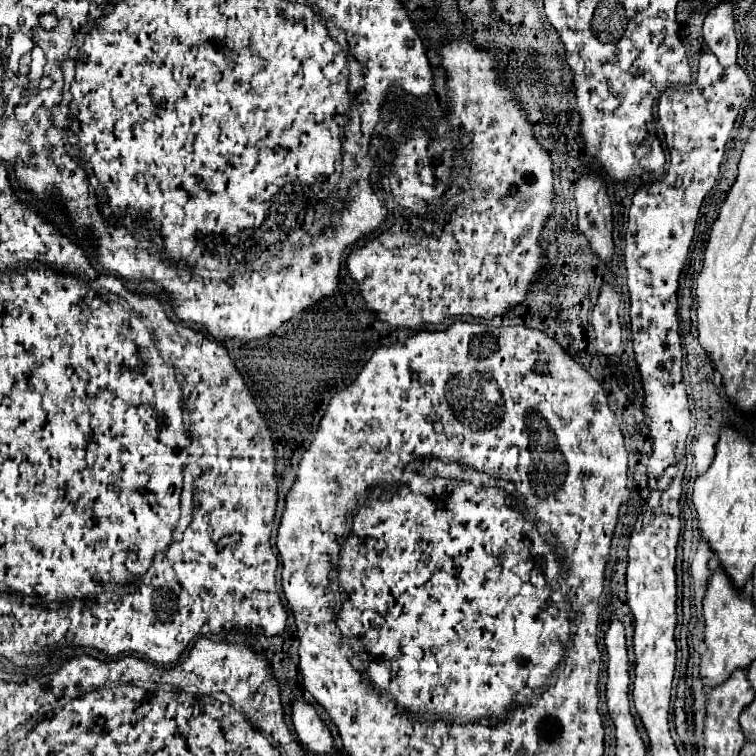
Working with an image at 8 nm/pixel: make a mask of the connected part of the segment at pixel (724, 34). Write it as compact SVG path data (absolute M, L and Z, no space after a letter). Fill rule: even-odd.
M729 1L707 13L703 23L703 39L707 49L723 67L737 65L737 37L733 29L733 7Z

